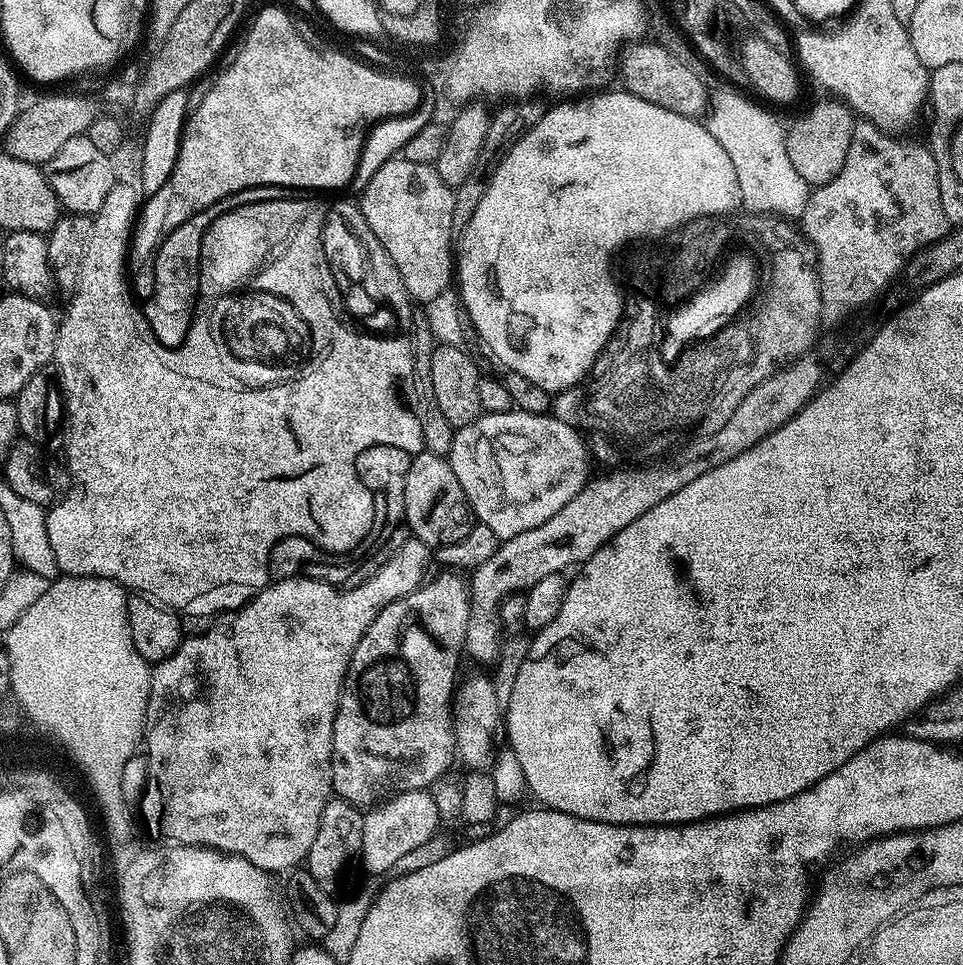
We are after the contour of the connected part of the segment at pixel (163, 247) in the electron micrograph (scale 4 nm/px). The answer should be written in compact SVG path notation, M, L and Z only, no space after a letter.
M243 188L241 192L235 192L232 196L222 198L218 202L214 202L214 206L194 214L186 222L182 222L182 226L178 226L161 242L159 248L156 249L156 261L152 267L154 293L156 294L149 300L143 301L142 304L144 317L148 319L148 329L154 334L154 338L159 344L167 348L179 348L182 341L188 337L188 329L184 326L181 326L173 336L168 336L168 300L166 297L160 296L164 288L164 276L184 276L189 290L193 294L199 293L198 262L202 250L202 234L208 229L210 222L214 222L214 218L220 216L223 212L229 212L232 208L237 208L239 204L257 204L260 200L278 200L281 199L281 196L282 192L279 188Z

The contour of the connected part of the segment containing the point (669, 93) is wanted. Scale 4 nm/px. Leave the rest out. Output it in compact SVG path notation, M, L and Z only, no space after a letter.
M633 43L619 61L618 76L621 81L624 79L626 91L646 102L662 106L662 110L693 118L703 117L710 108L710 92L704 89L707 88L705 81L694 74L690 66L682 66L682 62L678 62L678 58L674 58L674 54L670 54L660 44L644 43Z

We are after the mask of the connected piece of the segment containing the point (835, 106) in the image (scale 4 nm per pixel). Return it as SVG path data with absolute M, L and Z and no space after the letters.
M827 98L816 104L805 116L800 116L787 129L784 141L786 154L790 154L790 162L794 170L810 186L819 186L830 182L842 170L842 162L846 162L846 153L850 151L850 134L854 134L857 121L847 104L836 98Z

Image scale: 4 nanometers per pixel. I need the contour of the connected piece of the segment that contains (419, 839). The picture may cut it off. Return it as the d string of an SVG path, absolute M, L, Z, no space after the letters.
M420 789L418 791L406 791L389 797L386 801L375 805L364 814L362 844L360 850L360 862L363 863L371 875L385 875L390 868L395 869L400 859L405 854L412 852L436 833L441 825L441 818L437 806L434 803L431 791Z

